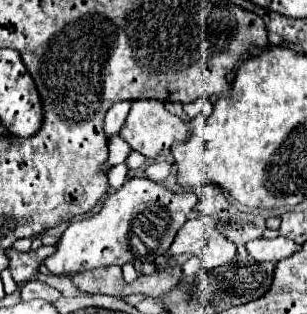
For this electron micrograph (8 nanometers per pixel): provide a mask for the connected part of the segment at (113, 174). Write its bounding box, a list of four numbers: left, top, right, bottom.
[106,165,128,189]

